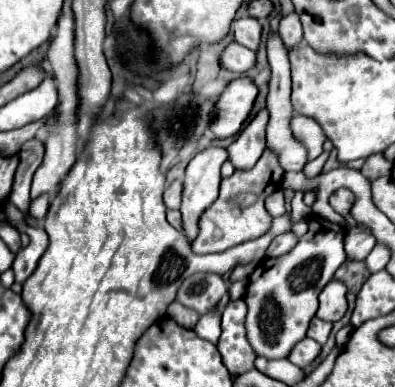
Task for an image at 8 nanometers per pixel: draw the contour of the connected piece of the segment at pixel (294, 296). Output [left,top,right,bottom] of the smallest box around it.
[244,218,346,358]

